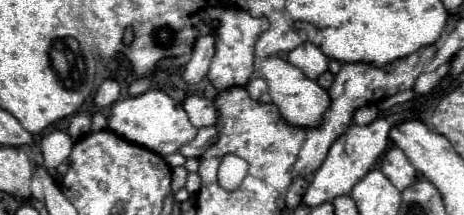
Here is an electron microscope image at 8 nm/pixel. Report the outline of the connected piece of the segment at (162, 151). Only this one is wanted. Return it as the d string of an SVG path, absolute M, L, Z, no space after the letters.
M146 91L138 97L128 97L128 99L116 101L112 105L112 111L108 117L108 127L110 127L110 131L118 133L126 141L142 145L162 157L176 153L182 145L190 143L198 133L198 129L188 121L182 105L176 103L172 97L168 97L162 91Z

